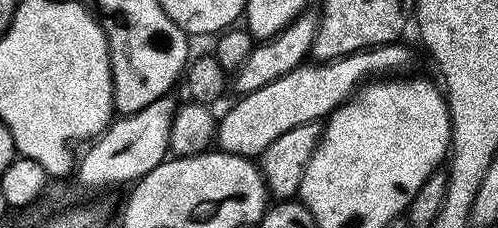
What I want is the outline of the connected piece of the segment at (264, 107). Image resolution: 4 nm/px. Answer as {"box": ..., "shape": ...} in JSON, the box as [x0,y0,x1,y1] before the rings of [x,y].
{"box":[217,41,411,157],"shape":[[[403,41],[387,43],[384,47],[368,47],[366,51],[330,61],[312,62],[312,67],[300,65],[277,81],[248,95],[239,95],[217,123],[217,147],[234,155],[258,157],[281,133],[289,133],[297,125],[326,120],[332,111],[347,102],[360,85],[376,77],[395,77],[411,63],[411,51]]]}

